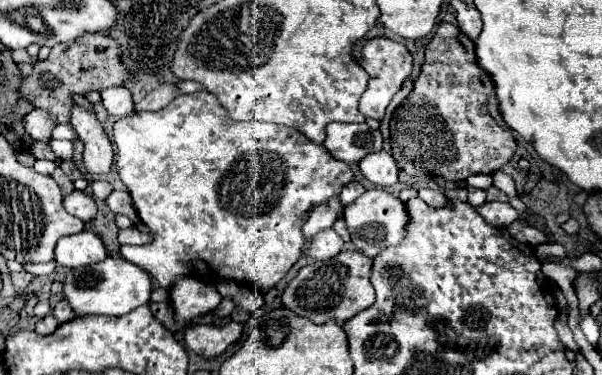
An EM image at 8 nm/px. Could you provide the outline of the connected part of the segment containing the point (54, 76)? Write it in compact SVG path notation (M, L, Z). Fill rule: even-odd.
M84 33L68 43L58 43L52 47L50 57L34 65L30 77L22 83L22 95L40 109L48 109L56 123L70 121L70 107L74 101L70 93L84 95L86 91L102 91L112 85L122 85L128 79L128 71L120 63L118 43L102 33Z

